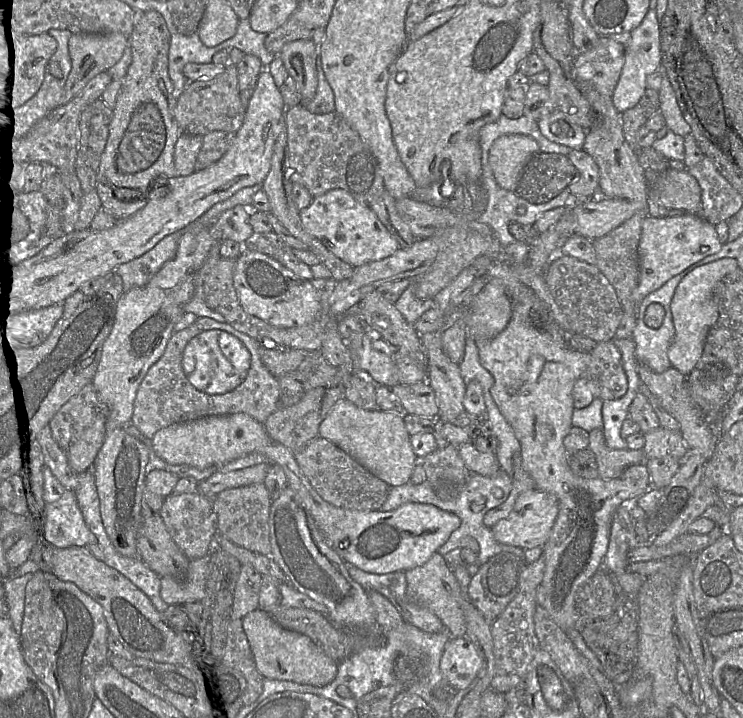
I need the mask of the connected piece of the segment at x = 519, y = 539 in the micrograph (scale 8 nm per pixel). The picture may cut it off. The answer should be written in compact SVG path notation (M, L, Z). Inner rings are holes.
M538 489L528 490L518 496L507 517L499 520L491 528L495 540L501 544L515 546L523 550L543 547L558 515L557 498Z

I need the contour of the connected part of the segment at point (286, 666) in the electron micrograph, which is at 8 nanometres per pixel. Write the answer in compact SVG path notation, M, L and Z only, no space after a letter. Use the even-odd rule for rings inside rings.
M260 608L249 612L243 618L243 629L257 670L264 678L314 686L325 686L335 679L338 663L326 655L307 635L284 628L268 612Z

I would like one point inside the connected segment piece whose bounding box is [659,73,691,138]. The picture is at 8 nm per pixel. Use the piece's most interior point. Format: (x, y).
(669, 108)

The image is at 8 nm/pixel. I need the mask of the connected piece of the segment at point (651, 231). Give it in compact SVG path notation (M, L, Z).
M696 213L677 216L647 216L642 222L641 238L638 245L640 275L637 287L632 292L634 313L624 311L615 339L632 338L638 320L638 306L644 298L662 287L673 276L707 256L716 254L723 244L719 241L715 225L702 219Z

